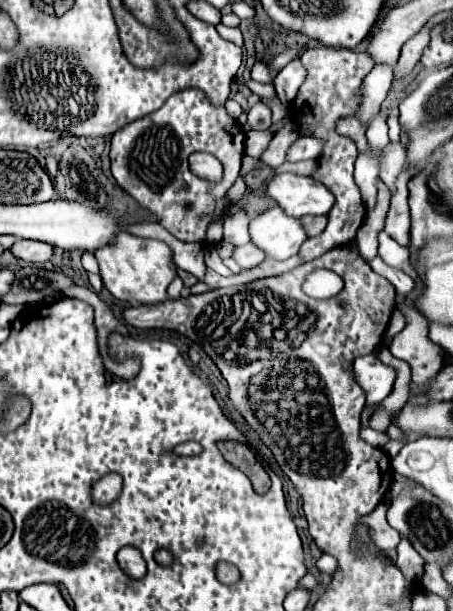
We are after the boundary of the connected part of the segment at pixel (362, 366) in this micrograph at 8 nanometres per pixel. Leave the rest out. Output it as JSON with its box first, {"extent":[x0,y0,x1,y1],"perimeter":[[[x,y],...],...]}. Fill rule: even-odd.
{"extent":[353,354,395,426],"perimeter":[[[375,354],[359,356],[353,360],[353,376],[365,390],[366,405],[361,414],[362,426],[369,426],[372,406],[379,404],[391,392],[395,382],[395,368],[383,364]]]}

